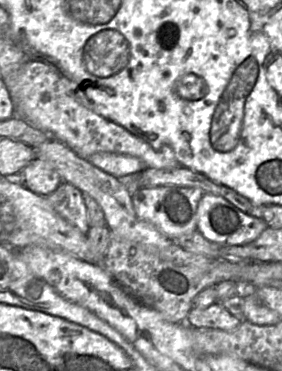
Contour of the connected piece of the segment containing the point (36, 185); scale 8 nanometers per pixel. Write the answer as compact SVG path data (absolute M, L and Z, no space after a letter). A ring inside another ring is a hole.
M38 158L24 167L16 179L24 187L39 196L47 196L63 182L57 171Z

